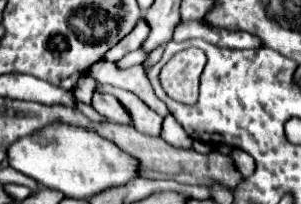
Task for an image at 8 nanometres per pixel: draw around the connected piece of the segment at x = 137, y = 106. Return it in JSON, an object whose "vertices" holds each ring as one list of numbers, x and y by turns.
{"vertices":[[97,84,97,91,104,91,104,93,110,93,116,95,122,105,130,111,132,119,134,119,134,127,140,131,140,133,146,133,146,135,160,135,160,129,162,129,162,117,152,111,138,95,134,95,132,91,126,91,126,89,118,89,118,87,110,87,110,85]]}

